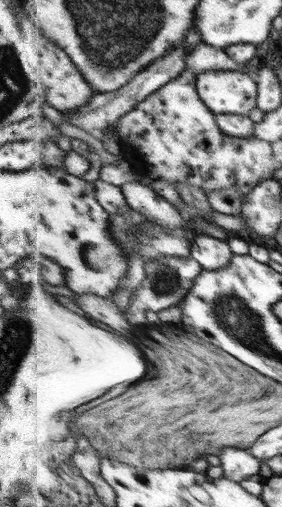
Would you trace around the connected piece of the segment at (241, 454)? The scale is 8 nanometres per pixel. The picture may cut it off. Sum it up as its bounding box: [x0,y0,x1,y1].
[220,447,262,482]

